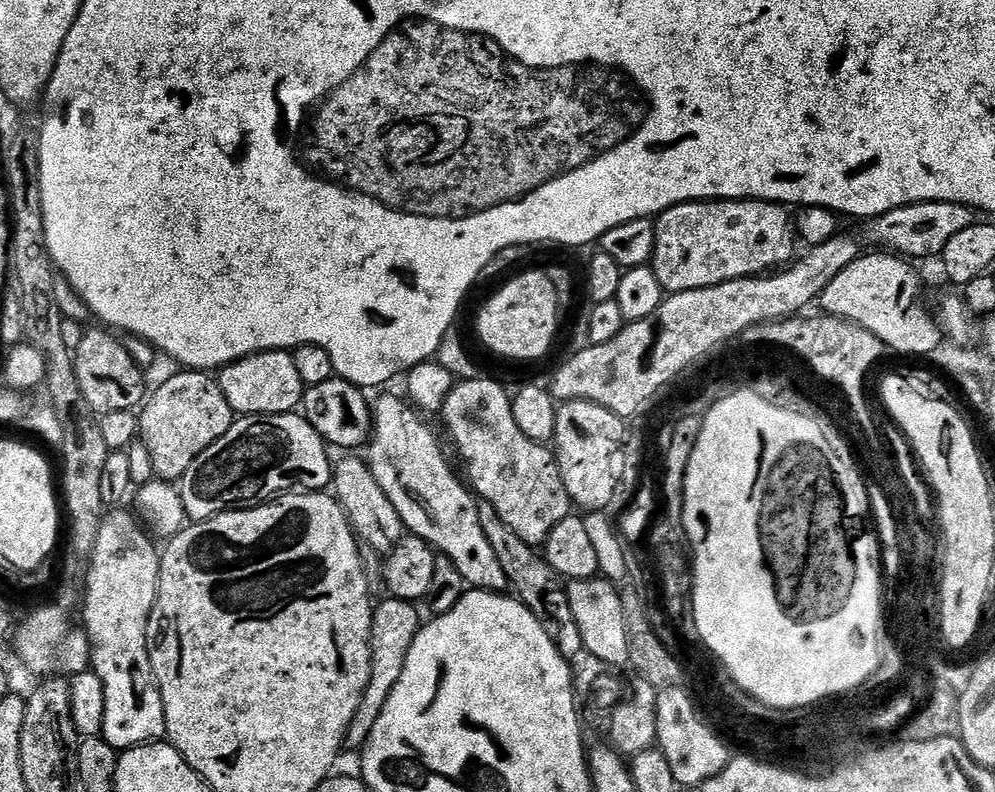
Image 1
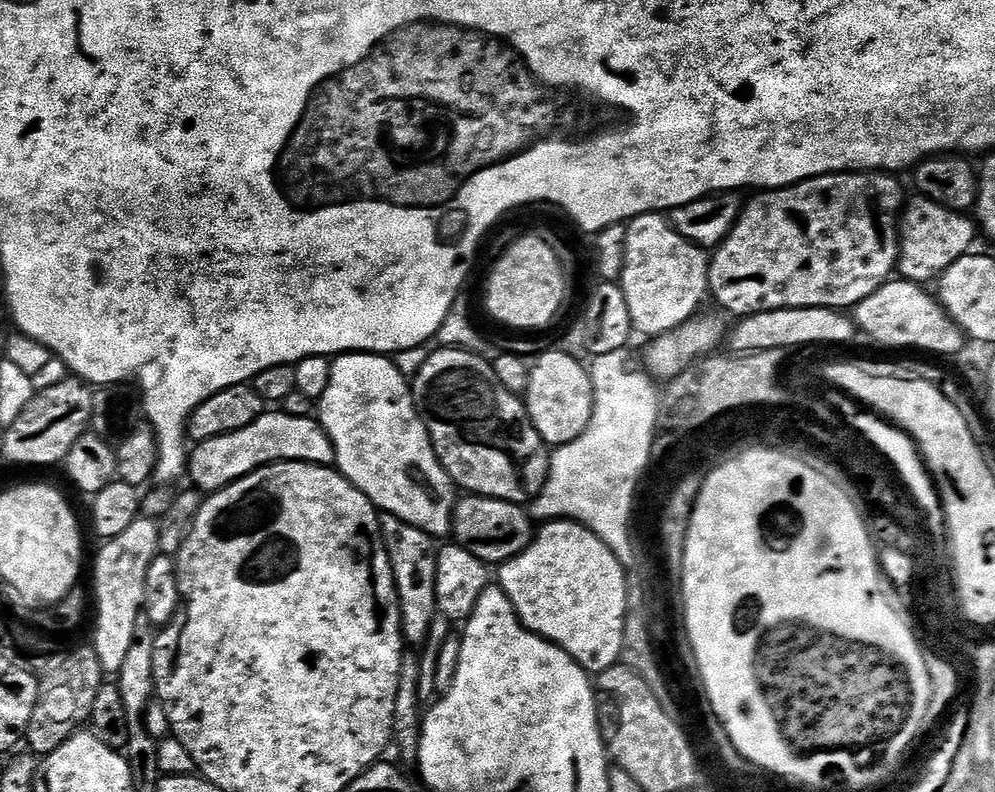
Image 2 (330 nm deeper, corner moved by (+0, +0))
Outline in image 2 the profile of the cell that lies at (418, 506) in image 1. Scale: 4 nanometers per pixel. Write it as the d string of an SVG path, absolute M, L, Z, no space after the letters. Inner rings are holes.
M350 352L335 357L330 386L326 386L326 394L318 401L318 419L336 451L335 467L381 513L402 518L434 538L451 533L458 488L436 457L430 434L416 408L416 399L412 397L409 377L396 369L395 359L371 352Z

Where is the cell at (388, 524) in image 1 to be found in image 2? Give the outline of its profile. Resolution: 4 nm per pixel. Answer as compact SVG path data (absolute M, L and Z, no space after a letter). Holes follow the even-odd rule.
M381 515L380 528L384 531L384 545L388 547L388 557L396 578L405 641L412 646L423 646L428 640L431 626L438 615L436 607L437 541L418 526L410 526L397 516Z

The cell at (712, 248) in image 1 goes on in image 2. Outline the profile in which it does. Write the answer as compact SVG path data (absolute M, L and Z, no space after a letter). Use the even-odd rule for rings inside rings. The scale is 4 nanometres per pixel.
M831 172L828 176L819 176L818 178L810 178L809 180L803 180L800 184L791 184L789 188L777 188L775 190L764 190L756 196L752 201L748 200L743 205L743 211L739 218L737 218L736 224L723 241L721 241L719 247L711 253L710 263L708 266L708 287L710 289L711 299L716 299L722 307L728 312L733 312L733 317L743 318L753 312L769 312L770 310L782 310L783 308L834 308L837 310L852 310L855 309L857 304L861 304L866 298L870 298L870 294L874 294L874 290L878 290L882 285L888 283L893 279L894 273L897 271L900 262L900 241L901 237L898 235L898 221L902 216L902 199L900 200L900 184L895 175L887 172Z

